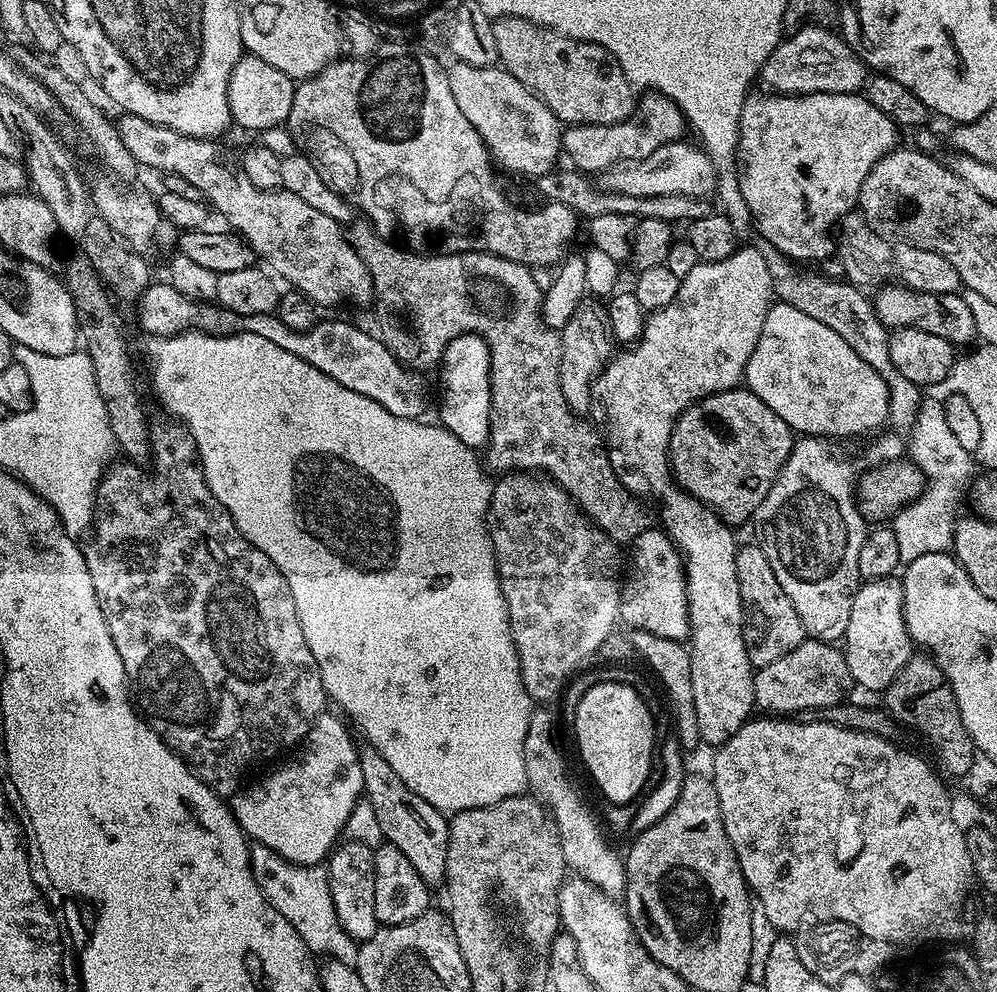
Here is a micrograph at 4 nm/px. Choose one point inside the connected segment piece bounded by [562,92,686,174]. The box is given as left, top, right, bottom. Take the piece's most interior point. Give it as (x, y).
(656, 120)

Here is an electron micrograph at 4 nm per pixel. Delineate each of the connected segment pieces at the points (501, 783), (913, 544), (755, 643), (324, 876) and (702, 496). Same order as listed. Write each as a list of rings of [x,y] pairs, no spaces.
[[[187,330],[177,332],[175,336],[153,339],[151,343],[148,356],[152,359],[152,388],[161,406],[181,420],[177,421],[196,443],[198,463],[204,469],[214,498],[218,498],[232,515],[240,533],[258,546],[286,578],[290,594],[294,594],[302,634],[306,634],[306,646],[310,646],[310,654],[314,654],[318,662],[327,699],[331,703],[333,700],[341,708],[339,711],[364,731],[368,739],[365,741],[371,747],[384,753],[394,774],[398,774],[418,798],[426,798],[426,802],[439,812],[455,814],[467,808],[496,804],[507,796],[521,795],[528,782],[524,773],[524,743],[534,701],[520,677],[520,663],[488,533],[493,481],[484,477],[485,469],[482,464],[480,469],[477,453],[439,423],[424,424],[423,419],[394,418],[394,414],[378,406],[374,398],[346,390],[346,386],[322,374],[322,370],[314,370],[310,362],[302,362],[298,354],[274,346],[270,338],[249,332],[209,334]]]
[[[923,397],[907,433],[908,458],[921,470],[924,489],[917,499],[904,505],[893,517],[892,529],[898,543],[901,563],[907,564],[926,556],[949,551],[958,519],[958,504],[973,487],[976,460],[973,453],[963,449],[947,425],[943,401]]]
[[[753,542],[736,549],[736,573],[740,597],[744,607],[744,641],[746,654],[750,658],[753,669],[770,666],[770,662],[778,662],[790,650],[794,650],[806,638],[802,618],[798,618],[798,610],[794,610],[794,602],[786,598],[786,590],[782,590],[782,582],[774,578],[774,566],[766,558],[763,547]]]
[[[257,843],[249,847],[248,853],[254,882],[258,882],[270,906],[274,906],[274,910],[278,910],[278,914],[282,914],[282,918],[286,918],[286,922],[290,922],[290,926],[298,930],[302,942],[306,942],[309,950],[324,958],[355,965],[358,958],[358,944],[346,934],[346,930],[342,930],[338,922],[338,914],[334,910],[334,898],[330,894],[327,867],[291,864],[278,854],[274,854],[270,846]]]
[[[747,387],[731,388],[728,392],[715,392],[712,396],[707,396],[705,400],[698,400],[695,404],[680,415],[676,420],[676,425],[672,431],[672,442],[670,445],[670,471],[680,487],[694,497],[700,500],[704,507],[712,509],[725,524],[729,526],[737,526],[736,524],[744,524],[747,520],[751,521],[755,517],[756,512],[760,508],[760,504],[766,498],[766,494],[774,486],[774,482],[778,478],[778,474],[782,470],[782,466],[788,460],[788,456],[792,453],[794,443],[794,433],[790,425],[782,422],[782,418],[778,418],[778,414],[774,414],[774,410],[770,410],[770,406],[766,406],[766,402],[762,402],[762,398],[758,398]]]

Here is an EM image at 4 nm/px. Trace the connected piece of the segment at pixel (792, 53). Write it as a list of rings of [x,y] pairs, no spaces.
[[[798,28],[791,33],[792,36],[785,39],[766,58],[762,65],[759,79],[764,80],[765,89],[771,90],[776,94],[785,96],[809,96],[825,92],[826,94],[853,94],[859,93],[863,89],[869,75],[869,69],[858,53],[852,49],[844,40],[843,35],[837,34],[830,28]]]

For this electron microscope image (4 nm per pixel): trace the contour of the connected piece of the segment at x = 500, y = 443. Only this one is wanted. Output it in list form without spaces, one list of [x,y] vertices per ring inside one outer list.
[[[371,227],[358,229],[351,241],[362,262],[366,262],[366,270],[372,279],[376,324],[380,327],[378,335],[398,363],[413,370],[435,369],[452,339],[472,333],[485,340],[489,347],[492,387],[487,467],[492,467],[496,474],[515,471],[543,474],[564,489],[575,500],[576,507],[611,540],[636,540],[646,527],[645,505],[628,492],[614,474],[603,436],[587,419],[584,421],[572,412],[566,398],[562,398],[560,333],[544,320],[544,293],[542,284],[532,277],[535,276],[533,269],[489,252],[425,256],[377,236]]]

